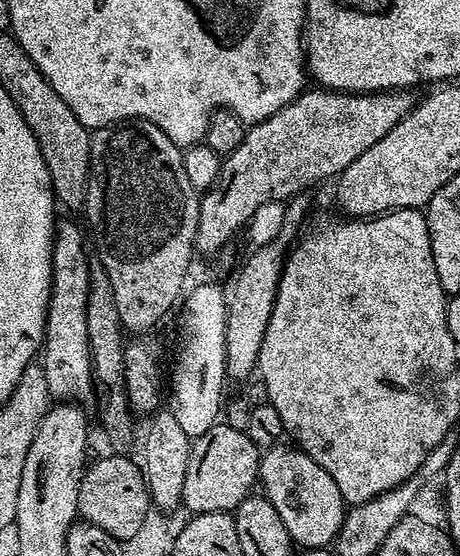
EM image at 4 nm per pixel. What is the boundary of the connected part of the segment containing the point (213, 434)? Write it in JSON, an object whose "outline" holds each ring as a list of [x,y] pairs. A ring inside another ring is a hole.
{"outline":[[[218,423],[211,427],[203,435],[199,435],[191,445],[189,450],[189,462],[187,463],[187,479],[183,483],[182,506],[190,514],[198,513],[219,513],[222,511],[232,511],[237,508],[237,504],[254,492],[253,484],[258,484],[258,460],[259,450],[255,443],[243,430],[236,430],[226,423]]]}

